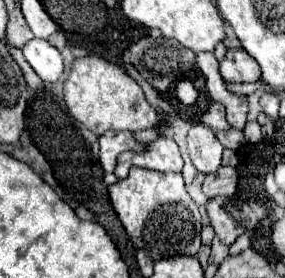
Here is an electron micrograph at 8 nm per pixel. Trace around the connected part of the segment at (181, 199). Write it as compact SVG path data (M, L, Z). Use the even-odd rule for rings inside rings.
M131 168L125 180L117 180L109 186L109 198L131 244L147 250L153 260L183 254L193 256L201 248L201 214L187 194L181 174Z

